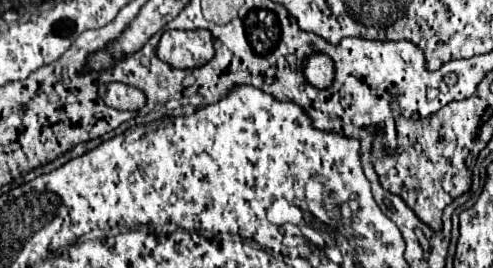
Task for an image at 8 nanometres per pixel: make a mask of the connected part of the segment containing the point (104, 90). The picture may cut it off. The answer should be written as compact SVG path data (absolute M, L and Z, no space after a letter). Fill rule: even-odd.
M105 83L99 85L99 97L113 109L137 111L145 105L145 95L127 83Z

